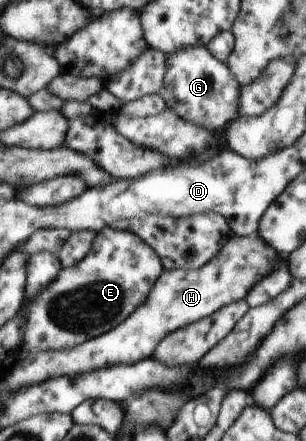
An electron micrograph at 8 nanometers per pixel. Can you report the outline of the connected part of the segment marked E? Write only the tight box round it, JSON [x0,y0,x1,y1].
[20,227,164,351]

